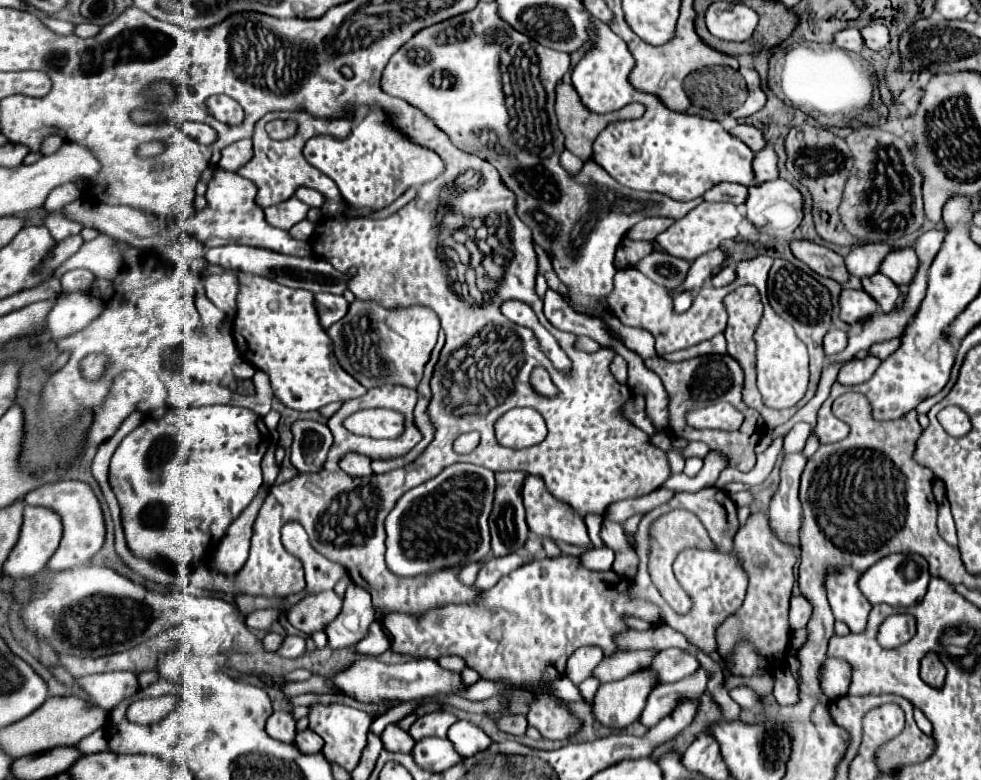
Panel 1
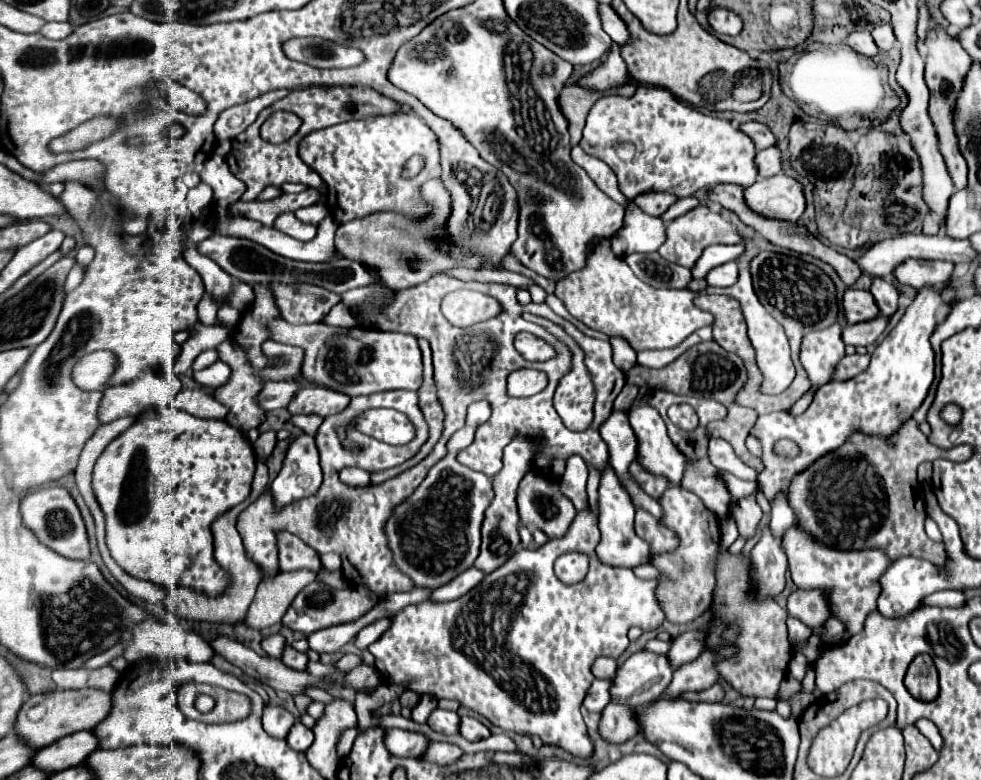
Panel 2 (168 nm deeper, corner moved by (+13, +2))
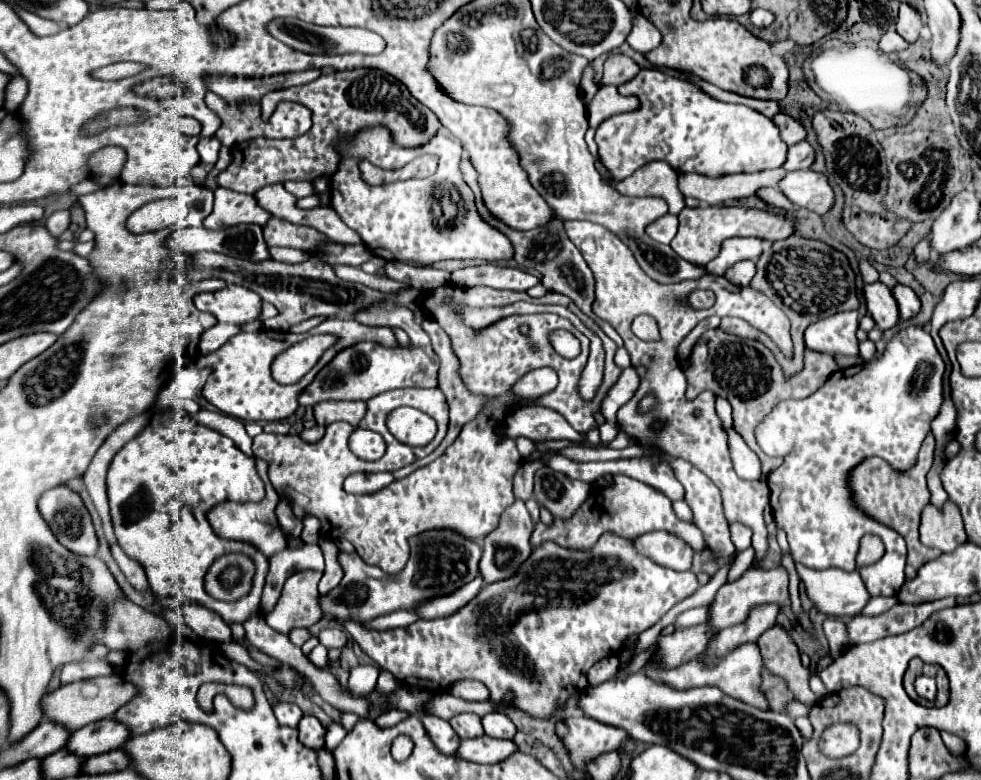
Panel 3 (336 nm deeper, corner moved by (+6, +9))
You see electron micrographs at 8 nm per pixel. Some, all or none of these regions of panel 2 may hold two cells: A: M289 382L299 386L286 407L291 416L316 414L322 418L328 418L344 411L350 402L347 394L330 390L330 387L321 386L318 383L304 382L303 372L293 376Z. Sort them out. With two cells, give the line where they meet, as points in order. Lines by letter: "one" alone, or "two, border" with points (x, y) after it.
A: one

